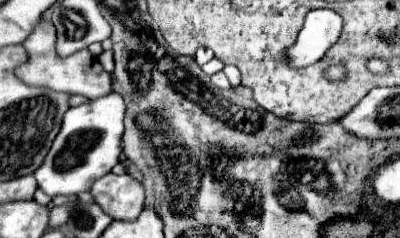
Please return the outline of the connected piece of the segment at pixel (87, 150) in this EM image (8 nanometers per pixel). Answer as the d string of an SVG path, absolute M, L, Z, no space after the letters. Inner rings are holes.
M109 93L91 103L71 107L65 113L61 131L53 141L53 147L47 153L43 165L33 173L39 187L49 197L79 195L83 191L89 191L93 181L109 173L119 163L119 155L123 151L123 115L125 103L117 93Z

